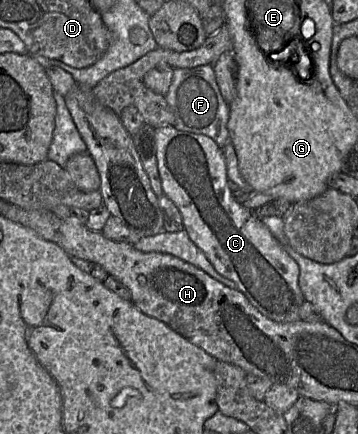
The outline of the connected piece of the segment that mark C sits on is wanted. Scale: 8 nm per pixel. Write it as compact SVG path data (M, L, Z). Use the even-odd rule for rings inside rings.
M172 125L155 128L154 138L163 193L178 207L190 239L203 251L216 271L236 283L237 289L263 315L277 322L300 320L299 308L305 298L298 285L299 266L254 211L234 199L228 187L222 148L205 135L183 132Z

